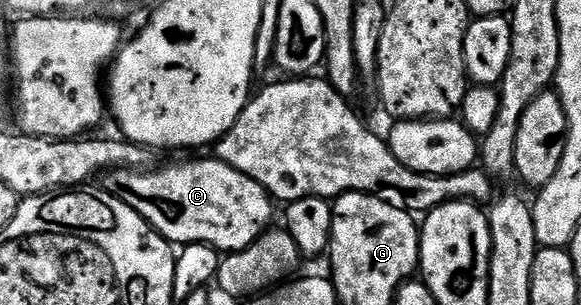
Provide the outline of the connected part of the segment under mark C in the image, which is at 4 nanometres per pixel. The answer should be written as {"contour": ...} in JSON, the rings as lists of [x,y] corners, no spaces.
{"contour":[[[209,157],[209,159],[200,159],[197,163],[180,163],[177,167],[164,167],[161,171],[157,169],[121,169],[118,171],[110,171],[101,174],[98,179],[99,186],[106,193],[110,193],[114,197],[118,197],[126,205],[130,205],[130,209],[134,209],[134,213],[138,213],[142,218],[157,231],[163,235],[169,243],[173,245],[187,245],[189,243],[209,243],[211,247],[215,247],[221,253],[235,253],[244,251],[252,243],[258,241],[261,234],[269,230],[272,219],[272,206],[274,200],[269,195],[268,190],[262,185],[258,185],[258,181],[254,181],[250,177],[246,177],[242,173],[238,173],[238,169],[234,169],[230,165],[226,165],[220,159]]]}

